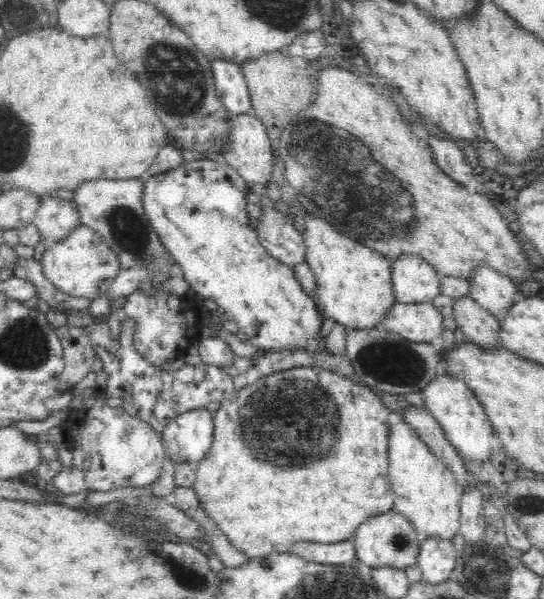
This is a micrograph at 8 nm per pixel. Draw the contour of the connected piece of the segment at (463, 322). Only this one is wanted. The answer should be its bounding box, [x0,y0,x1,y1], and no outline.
[452,295,500,348]

